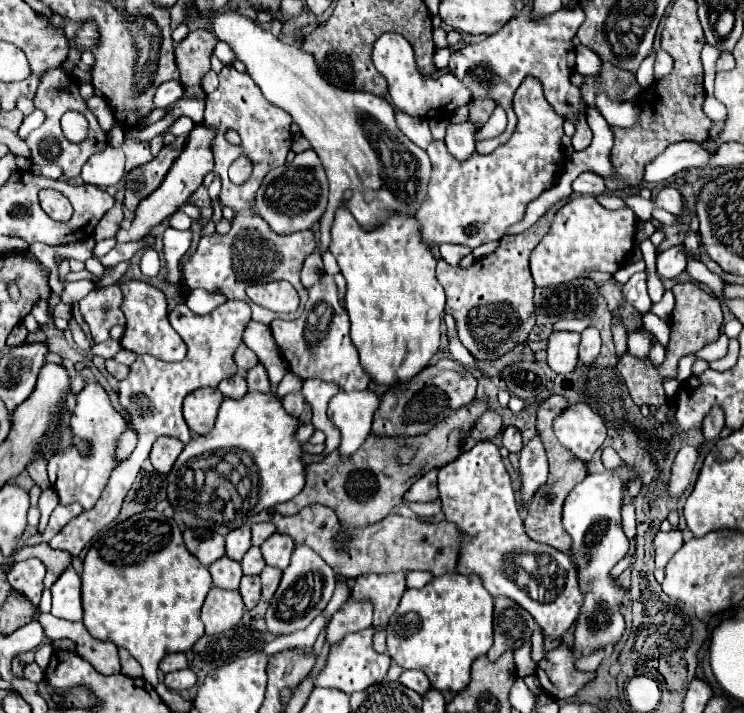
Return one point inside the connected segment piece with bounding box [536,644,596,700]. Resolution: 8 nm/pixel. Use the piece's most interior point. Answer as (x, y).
(560, 680)

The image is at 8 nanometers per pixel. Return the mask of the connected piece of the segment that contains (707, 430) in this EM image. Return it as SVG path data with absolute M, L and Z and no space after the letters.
M712 406L712 410L708 412L708 416L702 420L702 432L706 440L714 440L718 438L720 430L724 428L724 412L720 406Z

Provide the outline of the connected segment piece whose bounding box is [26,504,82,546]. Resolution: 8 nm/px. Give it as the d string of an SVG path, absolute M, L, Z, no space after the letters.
M58 504L56 508L54 508L54 512L52 512L52 516L50 516L50 522L48 522L48 526L44 528L44 532L36 532L34 536L30 536L28 540L26 540L26 544L28 546L34 546L34 544L40 544L40 542L48 542L52 536L54 536L54 532L58 532L58 528L62 528L64 524L68 524L74 516L78 516L82 512L82 506L80 504L68 504L68 506L64 506L64 504Z

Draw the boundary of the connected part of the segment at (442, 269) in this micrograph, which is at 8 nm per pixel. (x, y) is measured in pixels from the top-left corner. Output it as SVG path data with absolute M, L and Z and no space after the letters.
M562 198L550 206L530 230L518 236L504 236L496 252L476 260L470 268L450 266L444 260L438 260L436 276L446 292L446 312L454 316L458 340L476 360L496 360L504 356L514 346L522 344L534 328L534 282L528 258L540 238L548 232L556 212L566 202L568 198Z

